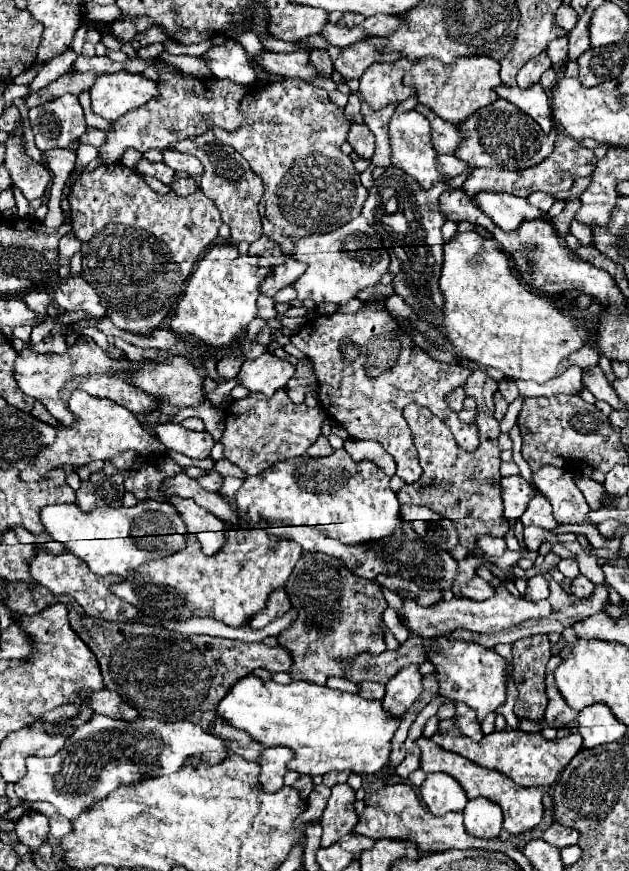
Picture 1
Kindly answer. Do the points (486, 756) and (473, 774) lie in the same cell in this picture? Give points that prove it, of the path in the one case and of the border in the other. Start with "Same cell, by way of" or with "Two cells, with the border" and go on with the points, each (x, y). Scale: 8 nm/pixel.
Two cells, with the border (431, 738), (431, 742), (436, 743), (442, 749), (457, 753), (477, 763), (480, 767), (499, 771), (522, 787), (550, 787)

